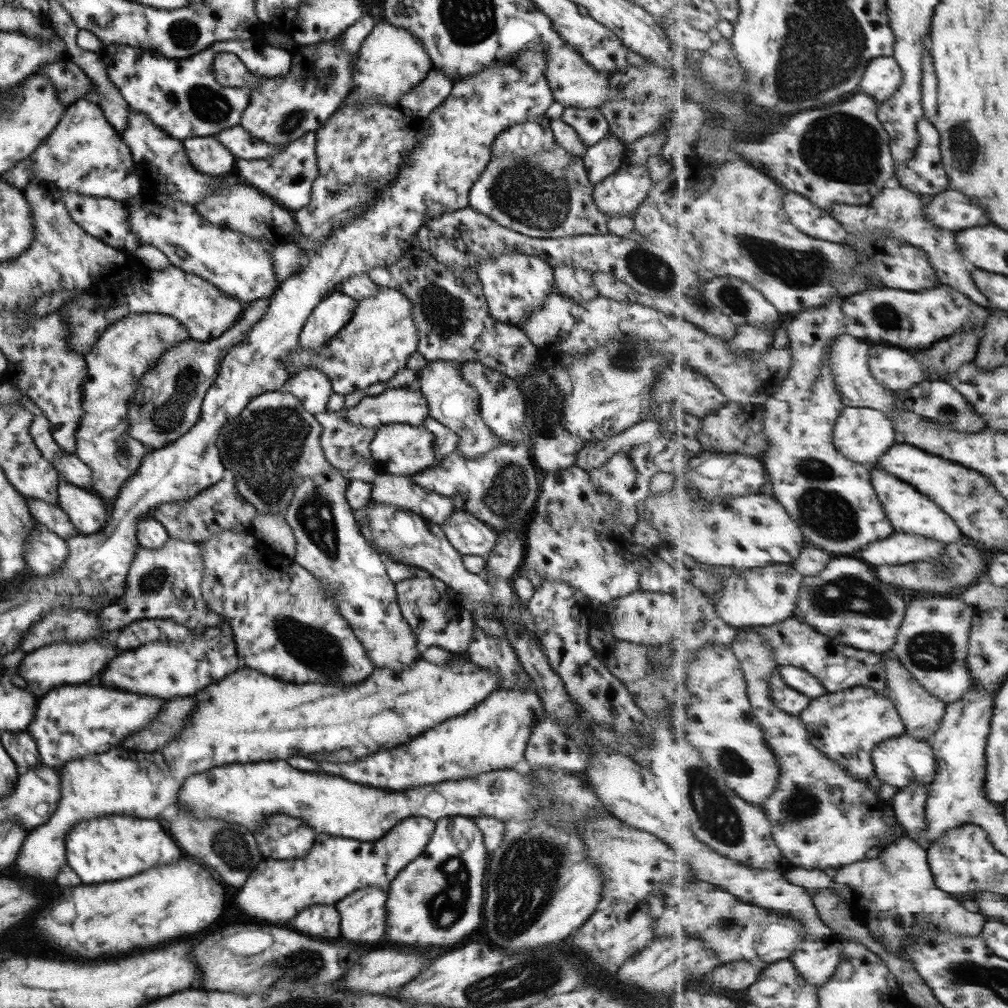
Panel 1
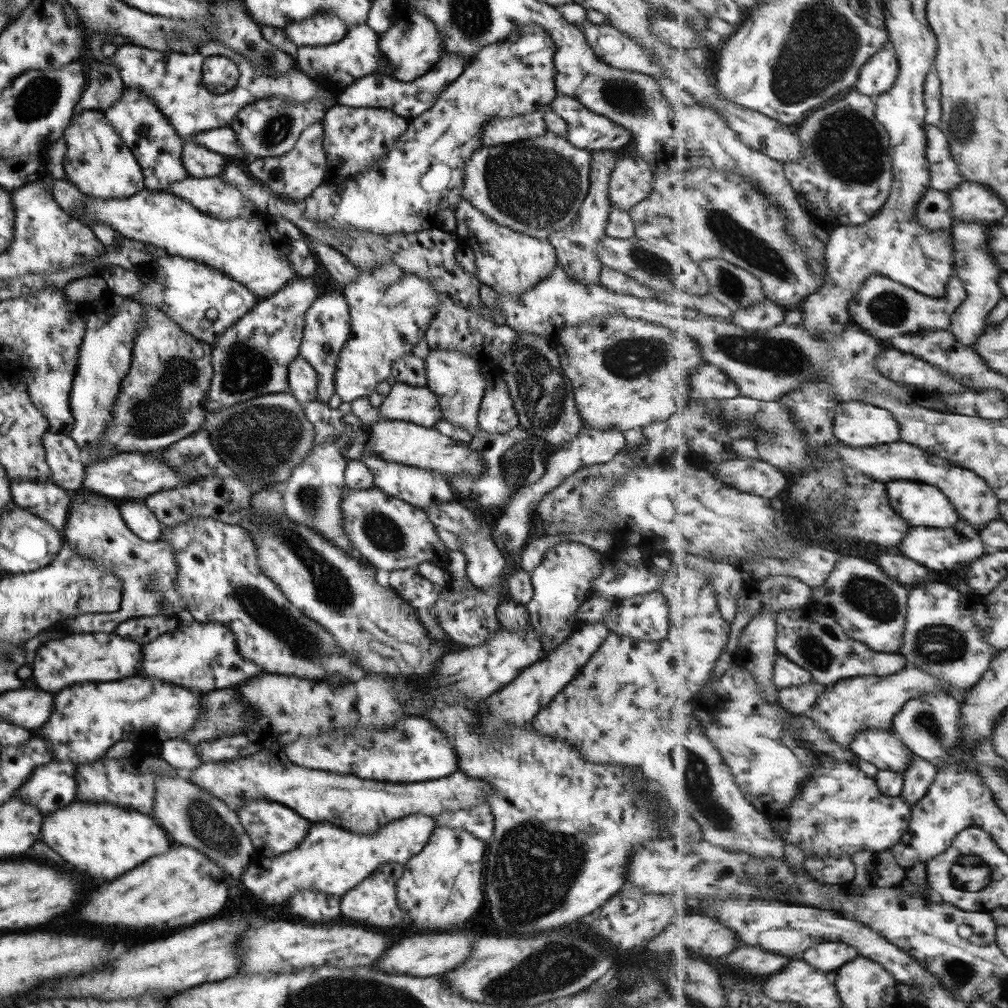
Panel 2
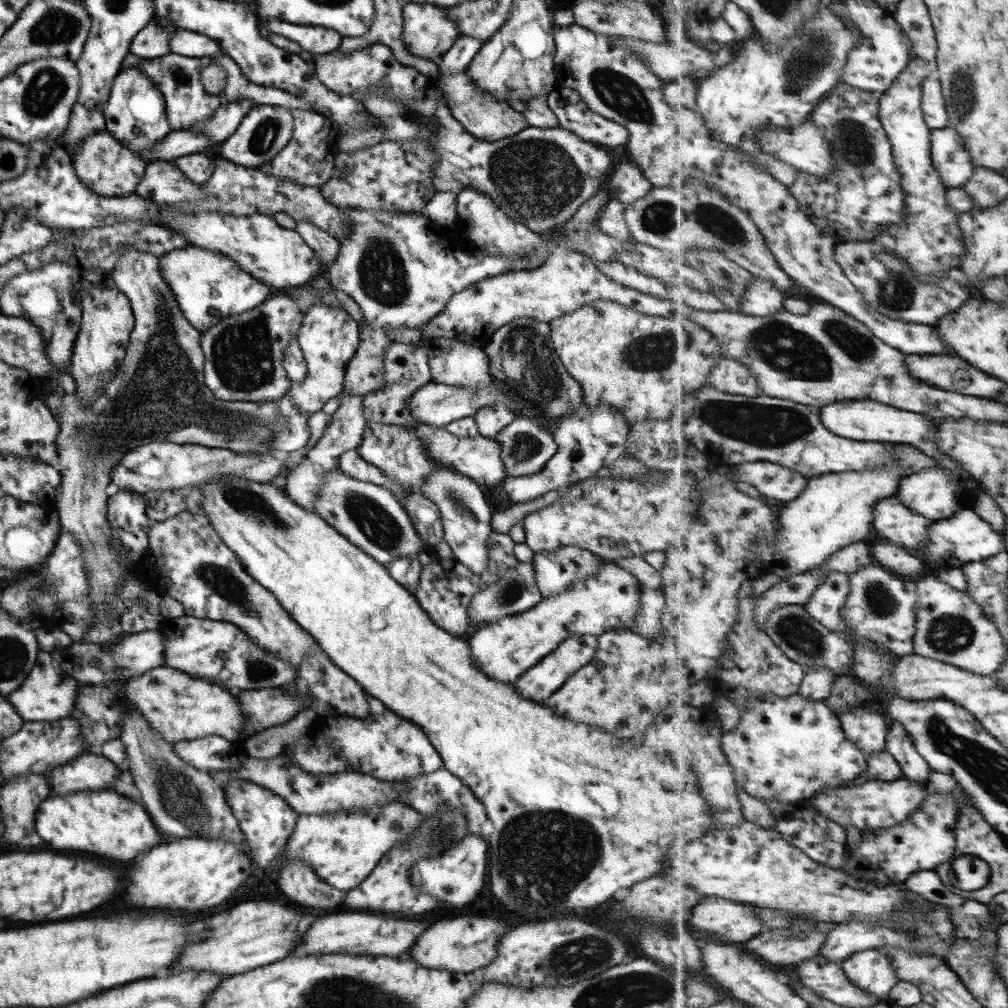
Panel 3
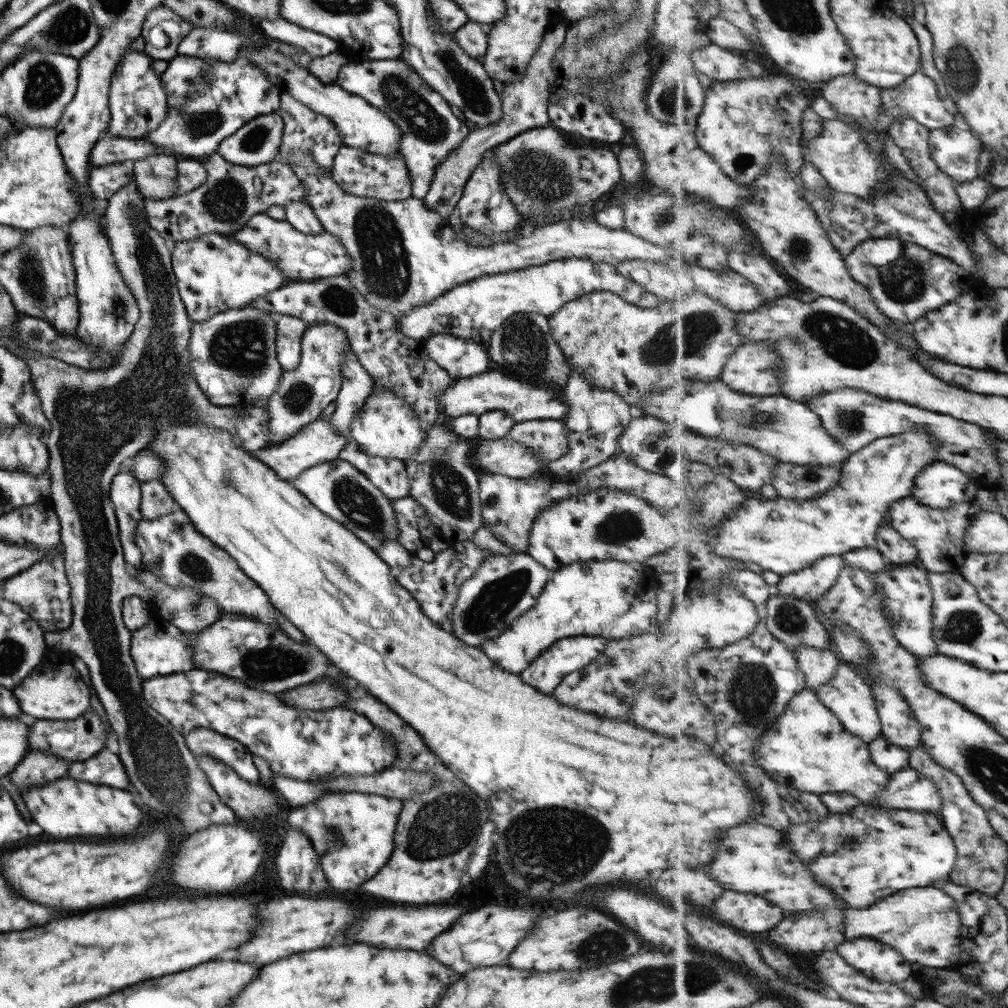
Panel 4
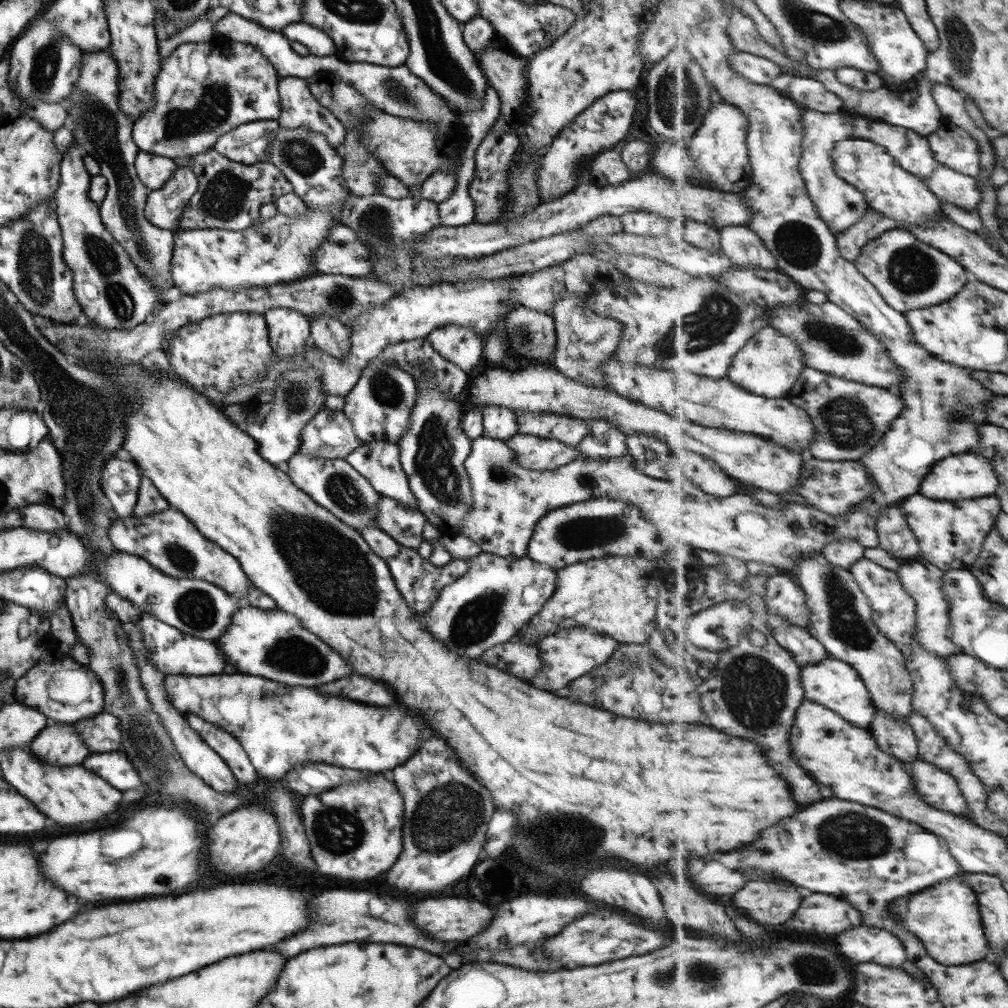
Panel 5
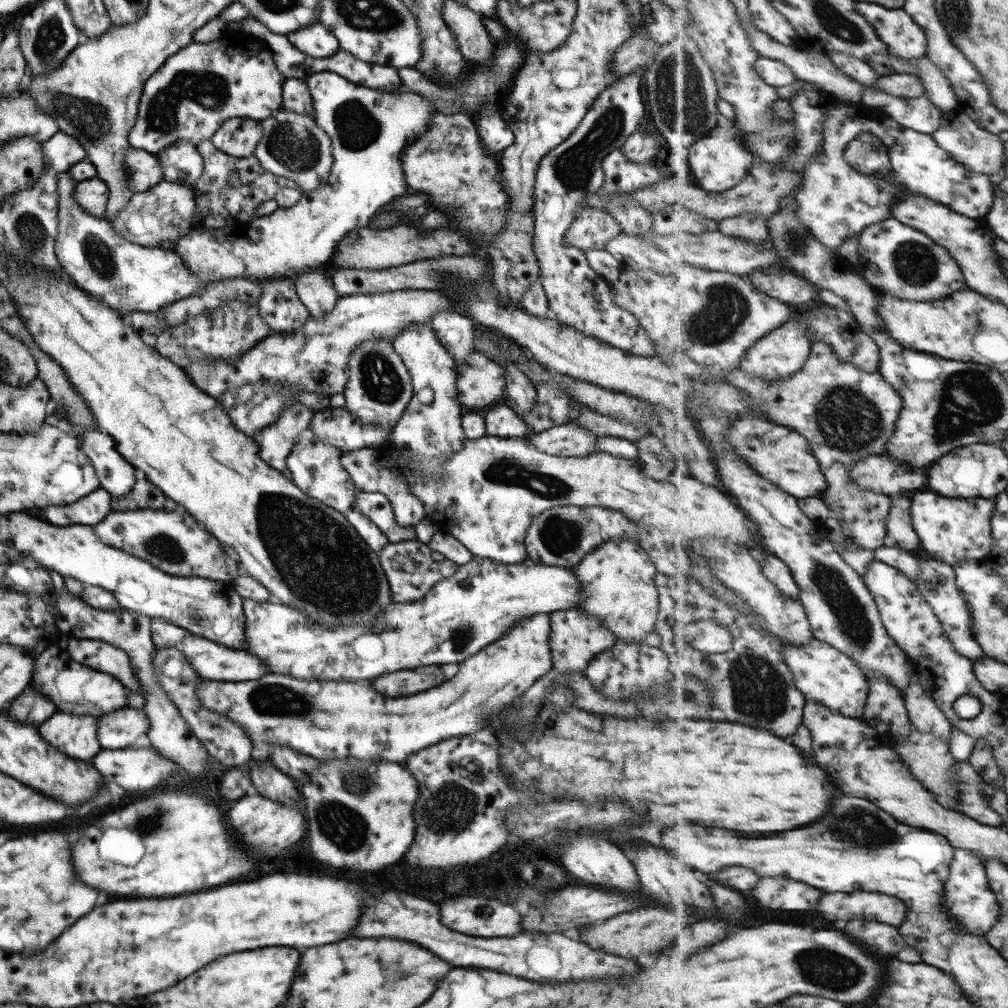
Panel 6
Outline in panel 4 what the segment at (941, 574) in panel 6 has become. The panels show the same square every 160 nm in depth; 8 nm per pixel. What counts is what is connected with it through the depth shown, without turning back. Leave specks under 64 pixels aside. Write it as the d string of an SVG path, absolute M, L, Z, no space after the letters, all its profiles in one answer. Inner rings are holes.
M912 565L897 566L897 570L874 574L874 582L878 584L882 596L882 605L887 609L893 621L894 637L899 645L919 657L939 654L939 647L934 641L934 591L930 583L930 572Z

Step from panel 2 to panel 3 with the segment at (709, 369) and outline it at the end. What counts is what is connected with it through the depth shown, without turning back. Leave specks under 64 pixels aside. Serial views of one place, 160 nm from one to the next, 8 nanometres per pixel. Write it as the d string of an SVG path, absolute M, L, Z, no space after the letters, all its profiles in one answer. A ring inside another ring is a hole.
M721 359L711 374L706 386L714 387L727 394L745 397L759 397L763 395L757 377L749 370L747 364L735 359Z

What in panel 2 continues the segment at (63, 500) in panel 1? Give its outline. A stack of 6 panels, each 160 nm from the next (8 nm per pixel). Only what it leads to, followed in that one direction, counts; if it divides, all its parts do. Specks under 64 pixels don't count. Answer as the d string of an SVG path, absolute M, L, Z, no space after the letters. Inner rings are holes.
M67 491L69 496L66 525L61 532L65 541L82 557L111 569L123 584L121 608L117 612L87 613L65 618L69 634L113 633L115 627L129 618L155 616L171 617L186 609L186 602L178 593L173 547L167 541L147 542L137 538L126 526L113 499L90 491Z

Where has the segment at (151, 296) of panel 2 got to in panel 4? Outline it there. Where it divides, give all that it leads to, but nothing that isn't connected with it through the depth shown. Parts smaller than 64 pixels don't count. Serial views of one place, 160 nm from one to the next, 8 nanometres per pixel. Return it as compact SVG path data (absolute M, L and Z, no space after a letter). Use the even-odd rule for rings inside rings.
M209 233L198 236L195 240L182 240L170 245L170 263L176 280L178 295L183 303L188 318L192 323L211 318L217 312L227 309L242 309L256 298L263 298L268 292L281 287L287 282L276 264L247 250L223 234Z

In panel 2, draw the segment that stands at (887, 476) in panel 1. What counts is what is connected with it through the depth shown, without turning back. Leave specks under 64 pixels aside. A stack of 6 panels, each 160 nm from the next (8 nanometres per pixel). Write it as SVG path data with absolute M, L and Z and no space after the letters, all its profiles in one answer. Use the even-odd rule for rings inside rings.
M908 480L889 481L886 485L891 507L911 527L947 528L955 526L961 519L939 486Z

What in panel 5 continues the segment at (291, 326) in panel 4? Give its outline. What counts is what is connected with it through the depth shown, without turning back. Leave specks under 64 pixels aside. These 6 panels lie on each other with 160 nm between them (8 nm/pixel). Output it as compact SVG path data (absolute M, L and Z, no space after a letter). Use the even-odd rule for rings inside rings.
M270 308L262 317L267 325L268 342L279 357L295 357L310 338L310 321L292 308Z

